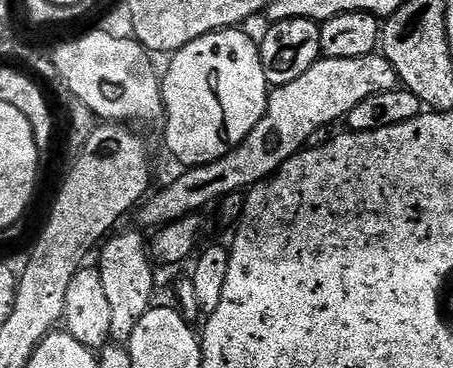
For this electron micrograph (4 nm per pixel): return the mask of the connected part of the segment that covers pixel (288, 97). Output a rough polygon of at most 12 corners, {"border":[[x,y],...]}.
{"border":[[382,54],[320,58],[261,122],[138,209],[155,230],[262,184],[317,130],[399,87]]}

